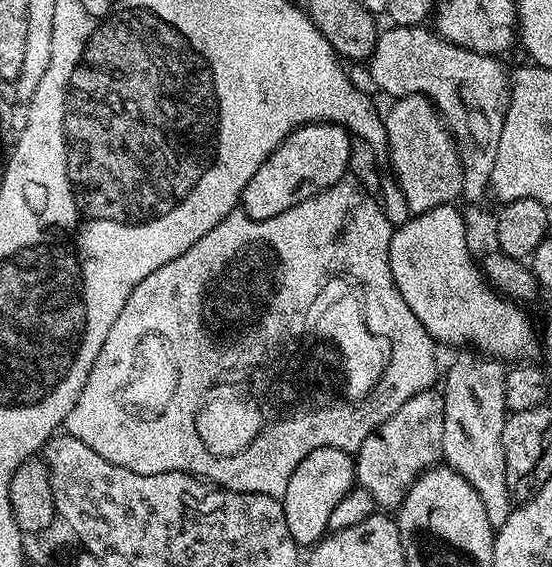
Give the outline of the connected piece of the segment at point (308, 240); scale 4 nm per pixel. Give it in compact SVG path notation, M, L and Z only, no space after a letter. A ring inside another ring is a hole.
M342 181L338 182L332 188L288 208L288 212L280 212L280 216L272 216L266 220L252 220L247 216L245 210L235 208L228 216L224 216L224 220L220 220L220 224L216 224L216 228L212 228L212 232L208 232L208 236L200 236L200 240L196 240L196 244L192 244L192 248L188 248L188 252L176 256L176 260L168 260L168 264L164 264L164 268L156 268L156 272L152 272L152 276L144 276L144 280L140 280L140 284L136 284L136 288L132 288L132 296L128 296L124 308L120 311L120 316L116 316L116 324L112 324L108 337L104 339L104 348L100 348L100 356L96 356L96 364L92 364L92 372L88 372L88 380L84 384L80 396L74 401L72 412L68 412L68 416L65 418L65 433L76 436L76 440L80 440L80 444L88 444L88 448L92 448L92 452L104 456L104 460L112 460L112 464L120 464L124 468L132 468L132 472L159 474L160 472L184 470L187 474L209 480L224 490L263 494L281 500L284 492L288 492L288 480L292 480L292 472L296 472L296 464L300 464L300 460L304 460L304 456L308 456L308 452L316 452L316 448L321 446L357 452L360 444L364 444L364 440L368 440L370 433L376 428L380 428L380 424L384 424L384 420L388 420L388 416L392 416L392 412L396 412L396 408L400 408L407 400L412 400L412 396L416 396L416 392L431 389L437 378L439 381L440 366L438 370L438 354L434 351L436 341L428 332L428 328L424 328L424 324L420 324L420 320L416 320L416 312L412 312L412 308L408 308L408 304L404 304L404 296L400 296L400 288L396 288L396 284L392 280L390 237L394 235L394 232L395 227L391 226L386 219L386 212L382 209L379 199L375 195L373 198L373 193L370 192L358 194L358 190L354 190L354 182L350 186L344 185ZM246 242L254 242L254 246L258 246L258 242L262 242L264 264L266 265L262 274L262 286L258 286L258 290L262 290L262 294L254 294L254 314L258 314L258 318L262 318L262 322L254 322L254 330L258 330L258 334L262 334L262 338L258 338L258 346L250 346L250 350L254 350L254 354L242 354L242 246L246 246ZM331 275L350 275L362 283L362 289L367 295L368 293L382 294L382 302L386 305L387 312L390 313L389 361L377 375L374 389L361 399L363 400L362 406L333 404L322 411L308 411L287 418L279 417L273 421L263 421L251 428L246 426L249 418L245 416L243 410L234 406L232 400L228 400L228 398L224 400L222 396L216 396L216 398L210 396L210 400L208 400L200 394L202 390L196 388L196 386L200 386L200 382L214 378L224 368L230 368L236 364L254 363L255 359L262 358L263 350L266 350L267 346L273 345L274 342L278 342L279 338L304 330L305 313L308 312L308 306L316 299L317 293ZM192 406L198 406L198 412L202 414L202 416L194 416L196 432L194 432L194 424L192 424L192 410L190 410ZM214 408L216 408L216 412L220 412L220 420L214 416L208 418L210 412L214 414Z

